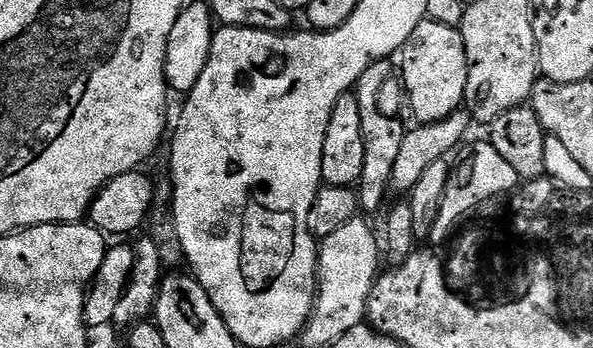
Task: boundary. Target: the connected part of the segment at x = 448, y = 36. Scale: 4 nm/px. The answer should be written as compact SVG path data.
M426 17L403 46L401 77L407 90L407 106L420 123L436 122L462 107L467 97L467 53L460 27Z

